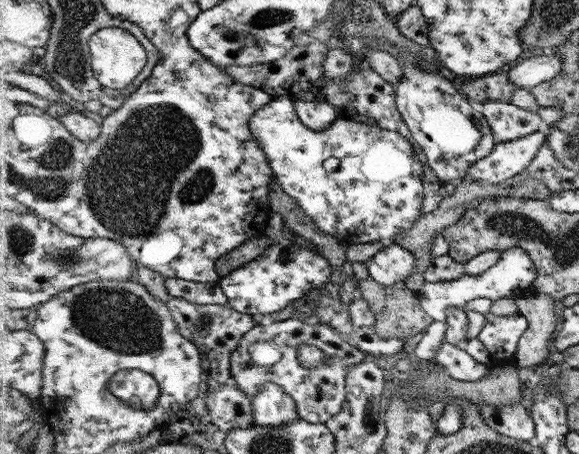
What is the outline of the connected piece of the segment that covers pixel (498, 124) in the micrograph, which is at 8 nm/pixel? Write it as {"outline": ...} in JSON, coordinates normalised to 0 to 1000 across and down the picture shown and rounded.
{"outline":[[[839,220],[831,240],[838,262],[851,280],[853,300],[867,313],[888,311],[943,282],[926,247],[907,244],[888,229]]]}

